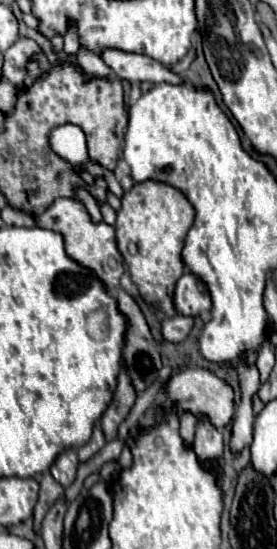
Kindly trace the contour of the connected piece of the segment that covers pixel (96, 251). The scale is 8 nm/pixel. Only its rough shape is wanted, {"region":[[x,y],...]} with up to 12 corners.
{"region":[[76,199],[36,217],[72,261],[112,293],[124,273],[114,227],[94,225]]}

